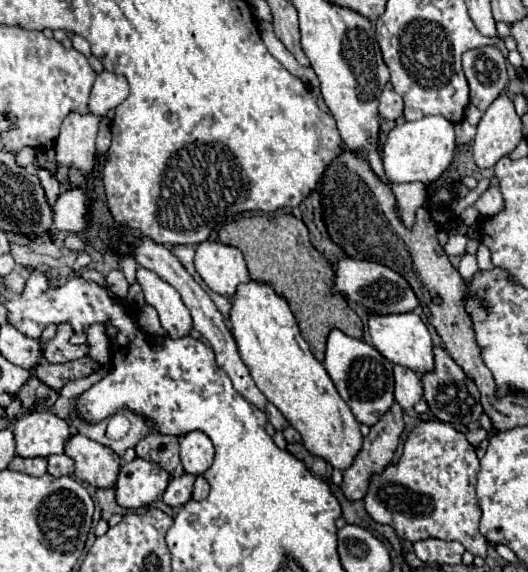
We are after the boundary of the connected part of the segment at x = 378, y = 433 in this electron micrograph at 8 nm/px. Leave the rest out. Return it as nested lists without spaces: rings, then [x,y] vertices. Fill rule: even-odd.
[[[393,404],[391,410],[385,412],[385,414],[381,416],[381,420],[371,426],[371,432],[369,432],[369,436],[365,438],[363,448],[361,448],[361,452],[357,454],[353,466],[343,472],[341,490],[343,490],[343,494],[347,496],[347,500],[355,502],[355,500],[363,500],[363,498],[365,498],[365,494],[367,494],[367,490],[369,490],[371,474],[383,472],[383,470],[393,462],[393,456],[395,456],[395,450],[397,450],[397,446],[399,446],[399,438],[401,438],[403,428],[405,428],[403,410],[401,410],[399,404]]]

